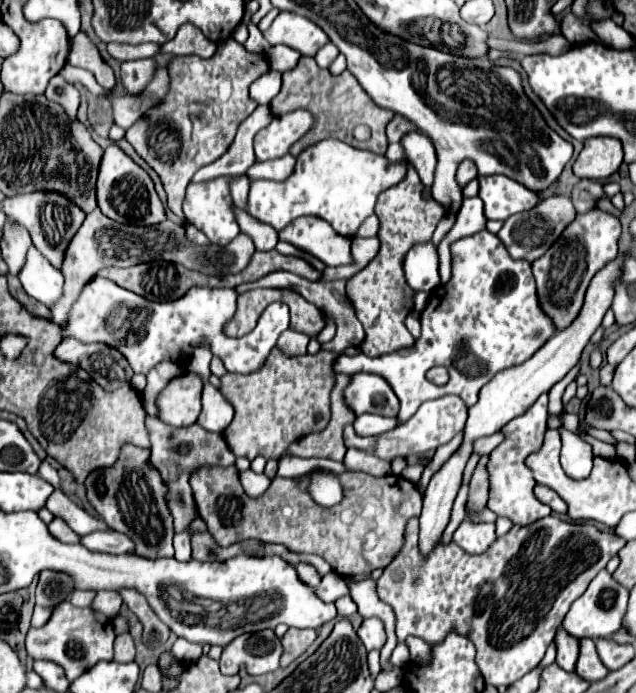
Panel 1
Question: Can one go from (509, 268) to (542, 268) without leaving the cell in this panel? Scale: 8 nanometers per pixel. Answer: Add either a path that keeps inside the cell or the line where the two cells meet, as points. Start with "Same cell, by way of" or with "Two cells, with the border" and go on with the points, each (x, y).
Two cells, with the border (531, 264), (540, 307), (546, 314), (546, 317), (550, 318), (555, 332)

